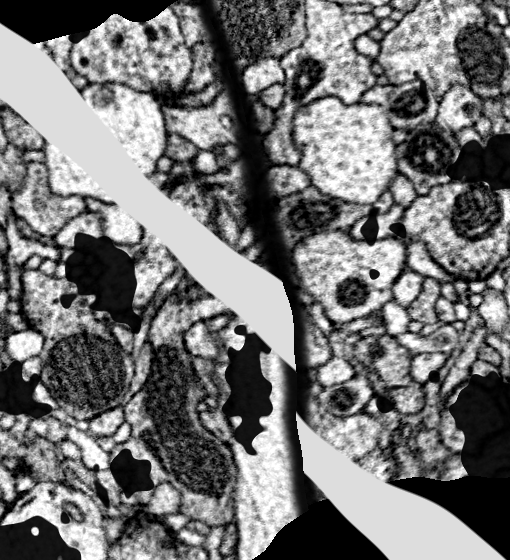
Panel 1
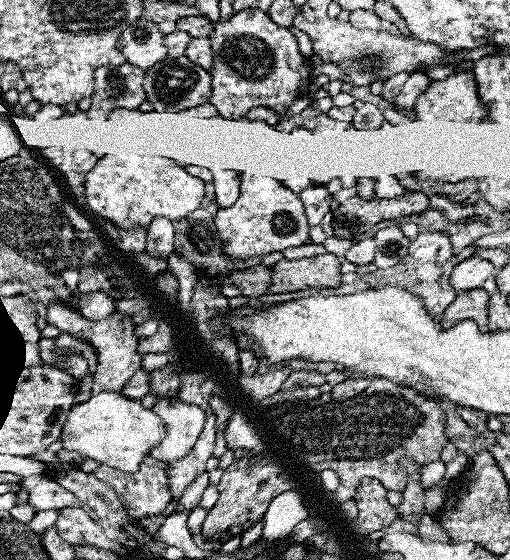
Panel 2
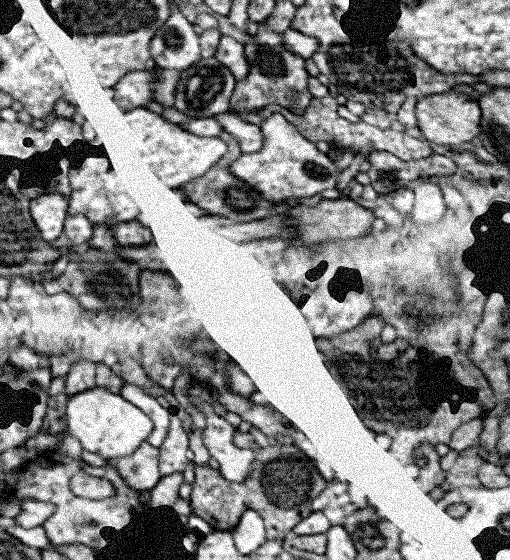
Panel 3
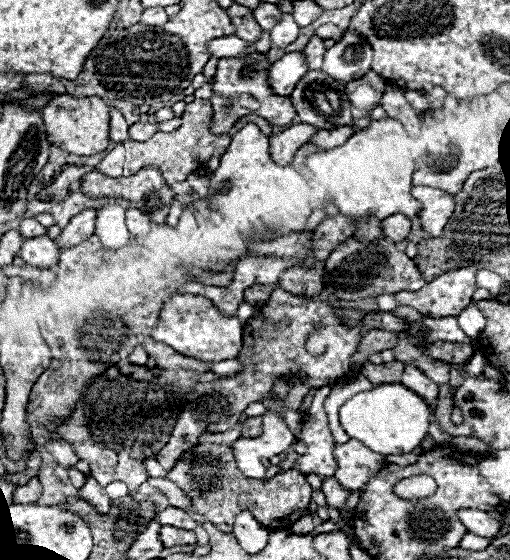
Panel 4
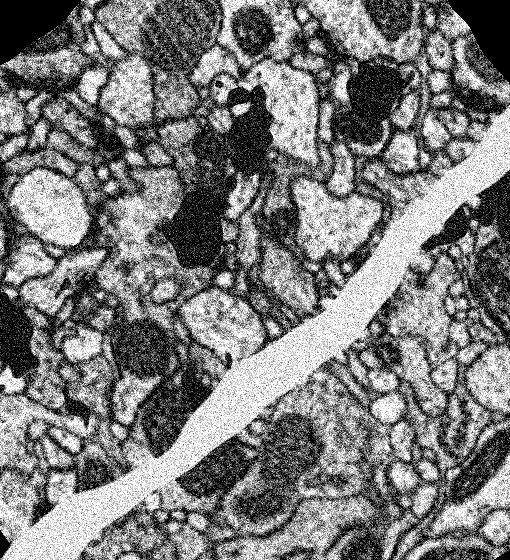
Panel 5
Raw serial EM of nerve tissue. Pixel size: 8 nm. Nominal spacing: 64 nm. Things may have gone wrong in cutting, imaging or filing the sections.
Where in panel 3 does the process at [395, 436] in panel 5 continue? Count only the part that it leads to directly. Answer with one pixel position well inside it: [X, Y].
[455, 201]

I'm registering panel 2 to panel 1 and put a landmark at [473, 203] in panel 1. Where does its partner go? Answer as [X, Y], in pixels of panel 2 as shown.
[235, 56]

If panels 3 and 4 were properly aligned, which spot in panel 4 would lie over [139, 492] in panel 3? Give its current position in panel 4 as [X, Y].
[364, 492]

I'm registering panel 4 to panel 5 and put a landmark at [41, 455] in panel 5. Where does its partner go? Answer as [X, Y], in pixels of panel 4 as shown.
[175, 551]

